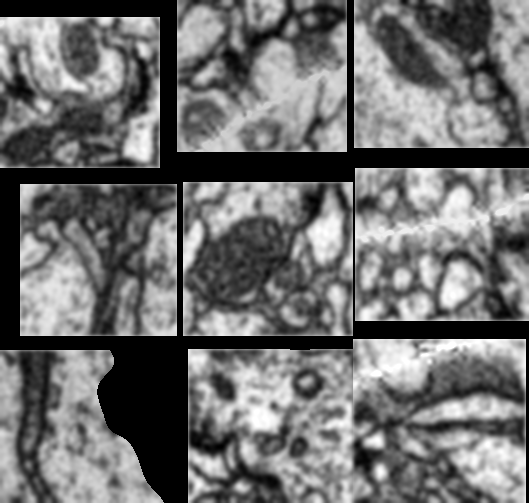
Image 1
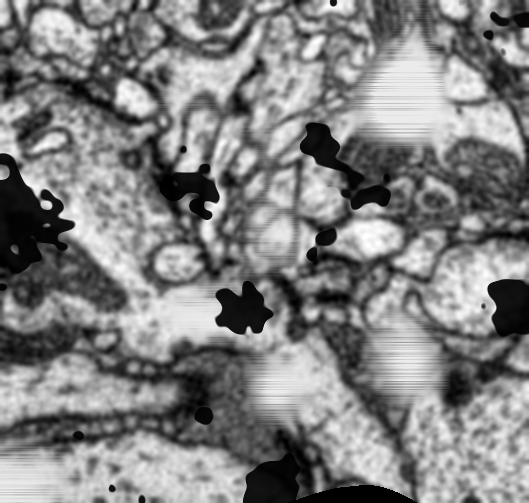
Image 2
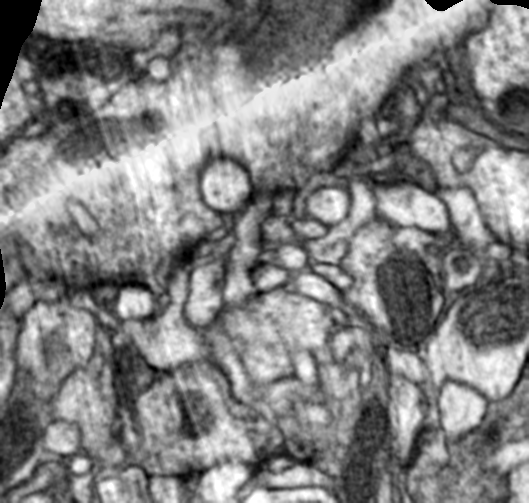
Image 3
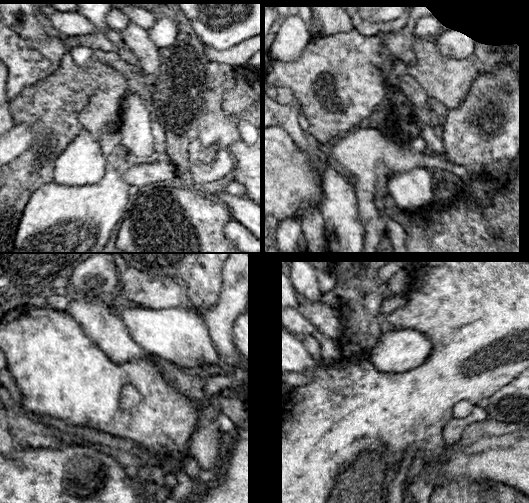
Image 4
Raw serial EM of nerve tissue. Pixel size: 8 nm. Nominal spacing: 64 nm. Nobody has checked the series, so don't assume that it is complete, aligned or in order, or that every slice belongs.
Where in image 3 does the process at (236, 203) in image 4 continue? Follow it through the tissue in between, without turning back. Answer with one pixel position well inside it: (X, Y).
(314, 286)

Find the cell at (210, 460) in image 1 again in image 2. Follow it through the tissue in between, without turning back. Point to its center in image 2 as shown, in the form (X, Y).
(71, 74)

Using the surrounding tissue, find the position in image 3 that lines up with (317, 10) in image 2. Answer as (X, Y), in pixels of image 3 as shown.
(296, 403)

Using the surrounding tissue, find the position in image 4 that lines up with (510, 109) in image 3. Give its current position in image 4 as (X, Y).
(93, 473)

